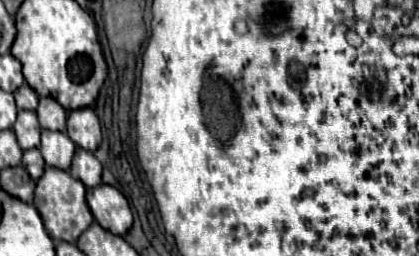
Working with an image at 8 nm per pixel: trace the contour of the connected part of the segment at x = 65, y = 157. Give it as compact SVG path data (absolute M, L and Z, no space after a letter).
M43 131L41 133L41 147L39 147L47 165L67 171L71 167L71 159L75 153L75 143L65 133L59 131Z

